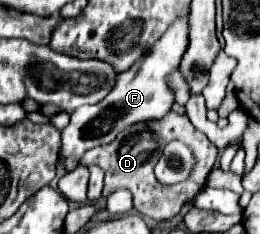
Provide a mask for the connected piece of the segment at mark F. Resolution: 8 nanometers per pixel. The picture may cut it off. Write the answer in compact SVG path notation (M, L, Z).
M179 19L175 21L175 25L171 25L165 31L159 43L155 43L149 49L149 53L145 53L139 59L139 63L133 63L131 69L119 75L115 87L103 101L95 105L79 107L79 111L71 113L69 125L61 131L63 143L59 149L59 161L65 167L65 171L73 171L75 167L79 167L79 159L83 157L83 153L87 153L89 149L97 145L111 143L131 123L147 121L147 119L161 119L171 109L175 97L171 89L167 87L165 77L181 63L185 49L187 49L187 19Z

